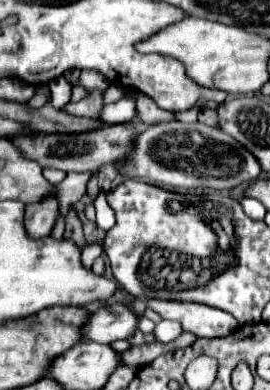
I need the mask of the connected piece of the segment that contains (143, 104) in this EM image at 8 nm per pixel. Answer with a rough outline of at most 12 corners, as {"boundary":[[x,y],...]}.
{"boundary":[[137,94],[137,116],[143,124],[175,120],[149,96]]}

